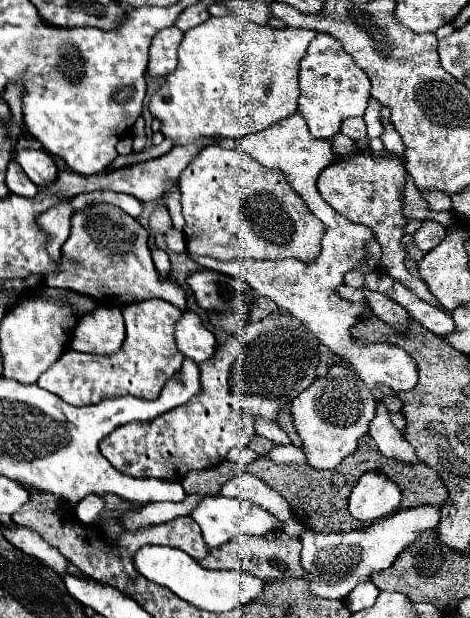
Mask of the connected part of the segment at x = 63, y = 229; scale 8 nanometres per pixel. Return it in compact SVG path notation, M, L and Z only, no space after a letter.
M63 199L37 217L39 227L51 237L49 239L49 251L55 257L61 255L61 245L69 237L69 229L71 229L69 219L73 215L73 207L69 207L69 203L71 203L71 199Z

